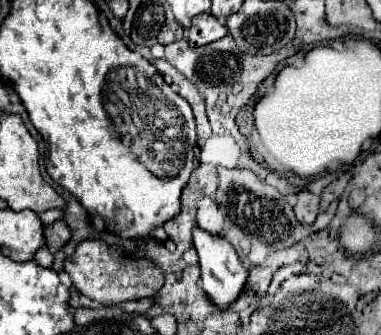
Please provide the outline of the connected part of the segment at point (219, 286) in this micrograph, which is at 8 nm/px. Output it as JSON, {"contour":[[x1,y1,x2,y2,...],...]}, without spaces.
{"contour":[[194,227,192,231,192,237,194,237,194,247,198,251,198,257,200,257,200,269,202,269,202,285,204,285,204,291,208,293,208,297,218,305,218,307,228,307,230,303,234,303,240,295,240,291,244,289,246,285,246,279,248,279,248,271,246,267,242,265,240,257,236,255,234,247,220,235,212,235,200,227]]}

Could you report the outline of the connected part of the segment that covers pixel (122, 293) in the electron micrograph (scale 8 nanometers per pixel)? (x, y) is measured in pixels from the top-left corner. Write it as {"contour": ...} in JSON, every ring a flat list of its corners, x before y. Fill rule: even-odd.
{"contour":[[86,239,76,247,76,253,66,259,64,271,72,277,74,287,98,305,124,303,130,299,152,297,164,285,164,271,150,259,134,259,122,247,110,251,100,239]]}

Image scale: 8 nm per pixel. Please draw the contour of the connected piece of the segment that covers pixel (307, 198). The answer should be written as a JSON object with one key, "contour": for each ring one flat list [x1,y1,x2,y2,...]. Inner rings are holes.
{"contour":[[300,191,298,193,298,201,294,205,294,213,296,213,296,219,302,223,302,225,312,225,316,215,318,215,318,195,310,193,310,191]]}

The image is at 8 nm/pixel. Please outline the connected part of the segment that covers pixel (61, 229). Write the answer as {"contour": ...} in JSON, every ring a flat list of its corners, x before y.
{"contour":[[56,221,52,225,46,225,46,239,50,249,62,249,70,241,70,235,72,231,66,225,66,221]]}

